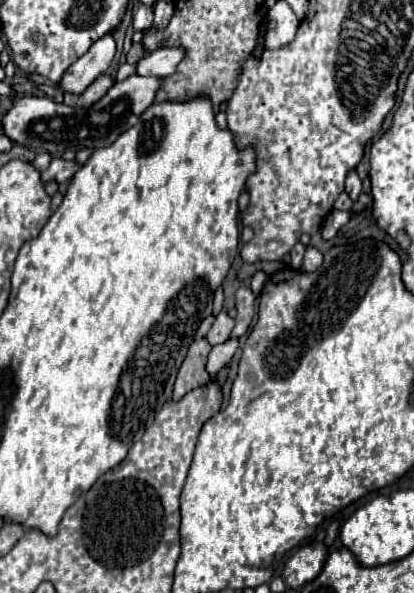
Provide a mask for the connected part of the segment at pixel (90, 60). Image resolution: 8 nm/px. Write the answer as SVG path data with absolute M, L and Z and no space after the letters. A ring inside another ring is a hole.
M113 34L101 36L95 44L91 44L87 54L83 54L75 64L71 64L67 68L59 86L67 92L73 92L73 94L85 92L87 86L109 68L109 64L113 62L113 56L115 56Z

